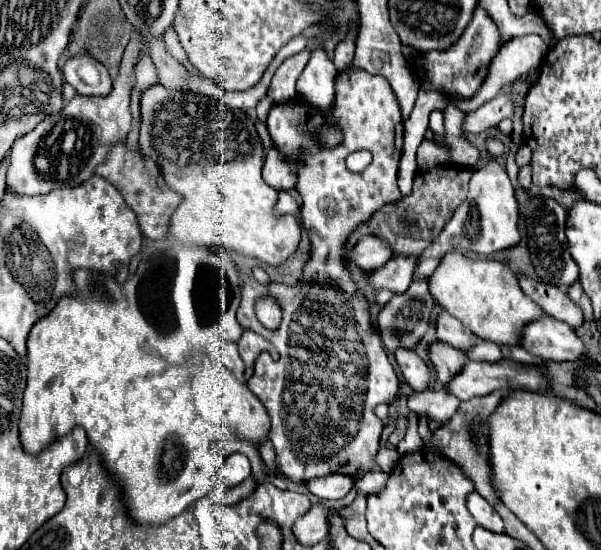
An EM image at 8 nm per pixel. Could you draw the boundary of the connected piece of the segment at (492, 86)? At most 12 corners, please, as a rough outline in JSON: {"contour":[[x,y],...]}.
{"contour":[[541,36],[511,38],[489,68],[489,78],[463,112],[493,100],[503,86],[539,68]]}

